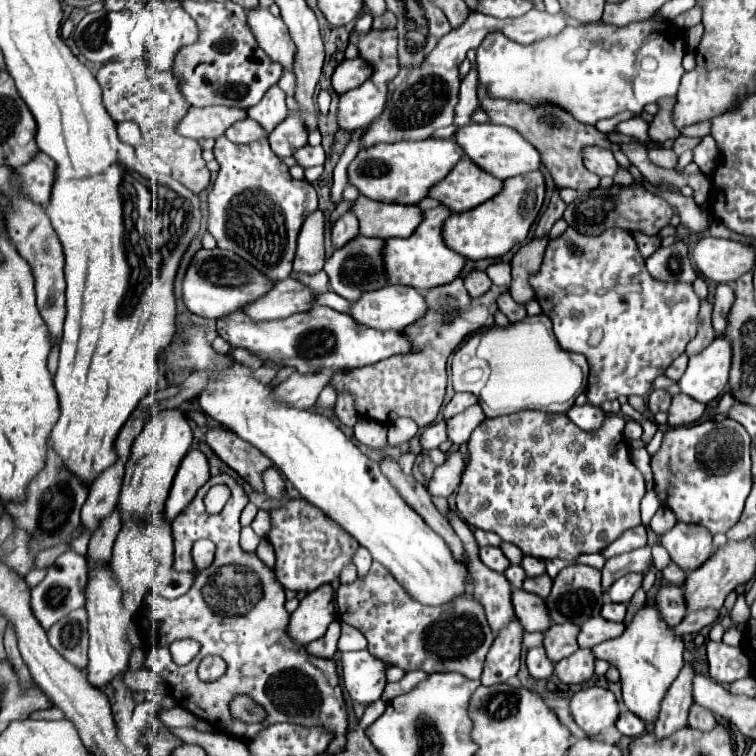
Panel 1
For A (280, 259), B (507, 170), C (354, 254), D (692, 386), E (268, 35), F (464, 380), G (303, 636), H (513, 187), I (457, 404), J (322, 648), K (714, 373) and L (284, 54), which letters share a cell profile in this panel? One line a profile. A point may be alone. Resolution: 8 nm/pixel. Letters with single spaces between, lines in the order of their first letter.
A
B
C
D K
E L
F
G
H
I
J

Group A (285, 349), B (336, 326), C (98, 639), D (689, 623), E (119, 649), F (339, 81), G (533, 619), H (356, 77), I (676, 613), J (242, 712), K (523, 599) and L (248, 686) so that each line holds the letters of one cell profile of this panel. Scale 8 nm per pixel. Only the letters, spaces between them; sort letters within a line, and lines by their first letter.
A B
C E
D
F H
G K
I
J
L

